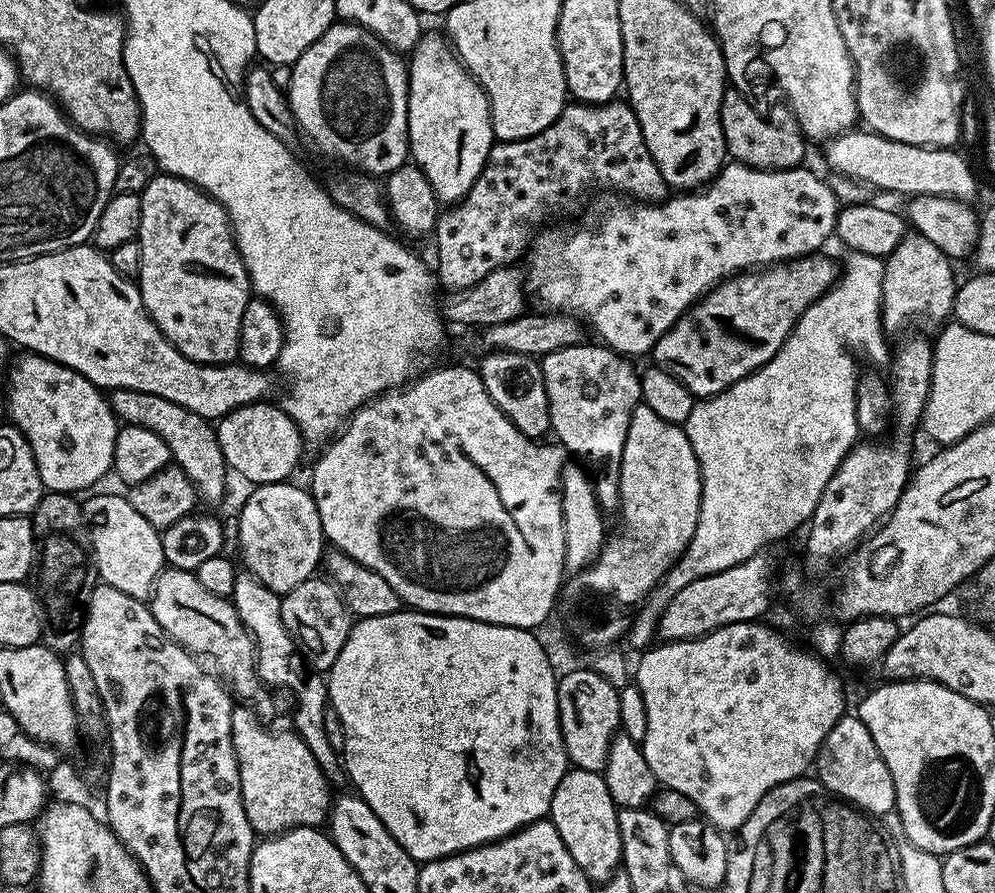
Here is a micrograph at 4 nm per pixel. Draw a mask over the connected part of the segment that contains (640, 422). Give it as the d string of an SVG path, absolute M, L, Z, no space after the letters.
M643 402L637 404L630 418L630 430L626 430L626 446L622 450L620 463L618 517L624 525L617 536L609 535L605 539L591 564L567 577L558 604L559 611L564 611L563 623L577 645L585 644L591 650L604 650L627 634L640 603L651 592L653 595L660 580L688 549L688 543L694 538L694 530L698 526L699 513L700 467L690 446L690 438L681 425L658 418L658 414L654 414L654 410Z

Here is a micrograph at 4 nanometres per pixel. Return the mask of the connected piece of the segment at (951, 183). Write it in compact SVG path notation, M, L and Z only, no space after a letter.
M849 130L827 141L828 164L833 173L848 176L861 185L873 184L884 192L901 192L904 198L913 196L953 196L955 200L975 201L976 180L968 164L952 152L951 147L933 148L922 144L907 144L879 136L874 131Z

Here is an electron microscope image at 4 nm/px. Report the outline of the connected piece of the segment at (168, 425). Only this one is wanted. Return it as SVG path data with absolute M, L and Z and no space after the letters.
M115 389L111 393L110 403L117 421L124 424L142 426L146 430L154 430L158 438L166 442L175 467L180 468L186 478L196 488L197 497L208 504L220 504L224 500L224 491L228 488L230 469L224 463L222 446L218 446L215 427L194 410L186 410L186 406L178 406L178 402L170 402L166 398L158 398L154 394L146 394L138 390Z

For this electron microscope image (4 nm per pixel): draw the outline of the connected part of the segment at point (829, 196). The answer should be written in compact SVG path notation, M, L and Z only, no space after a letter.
M728 162L716 177L709 180L699 190L684 190L679 194L669 195L659 202L633 202L631 199L621 198L616 194L608 194L605 200L597 202L596 208L600 211L596 216L596 224L588 224L585 228L576 228L568 237L559 236L556 232L546 232L533 239L530 245L530 255L527 257L529 260L528 268L526 267L526 280L534 296L534 291L536 291L537 298L548 307L545 309L549 313L575 316L591 331L592 328L596 331L595 339L605 348L612 348L621 356L637 358L636 356L647 357L653 346L683 318L685 312L700 297L712 291L723 280L729 280L730 277L738 276L749 270L759 270L774 264L787 264L790 260L801 260L803 256L819 253L823 249L820 247L828 239L830 241L833 239L836 230L836 216L841 210L841 205L837 203L835 194L831 192L830 184L824 180L820 181L808 169L808 166L787 168L786 170L766 170L765 168L751 168L745 164Z

